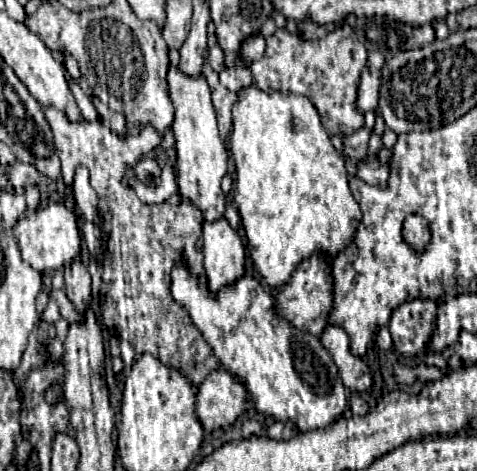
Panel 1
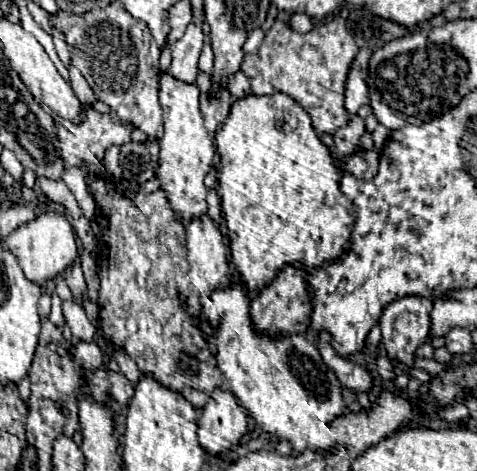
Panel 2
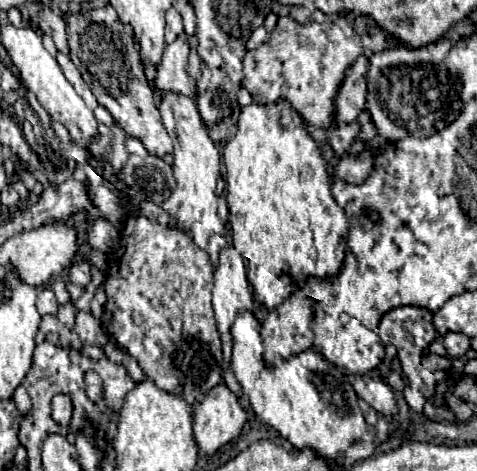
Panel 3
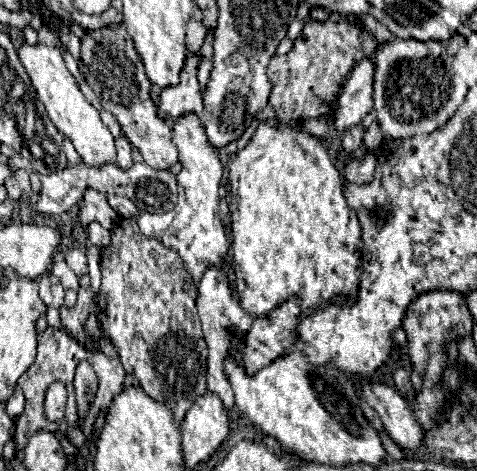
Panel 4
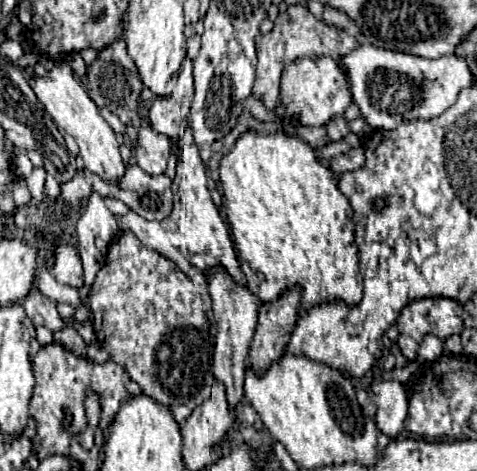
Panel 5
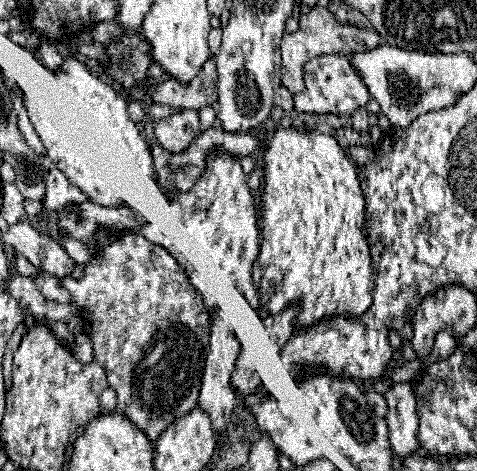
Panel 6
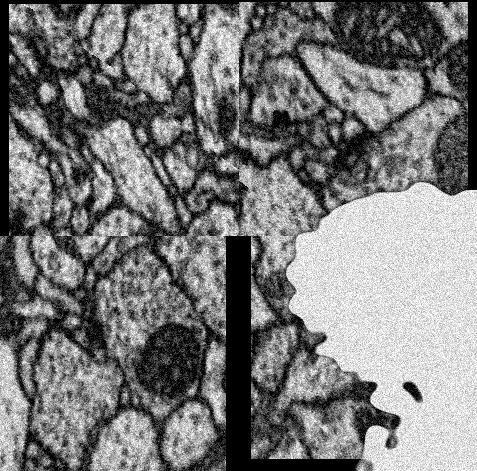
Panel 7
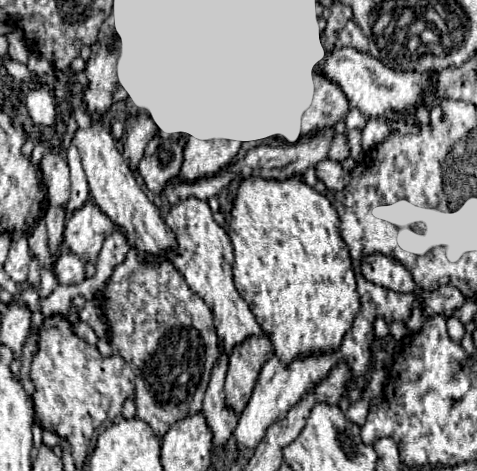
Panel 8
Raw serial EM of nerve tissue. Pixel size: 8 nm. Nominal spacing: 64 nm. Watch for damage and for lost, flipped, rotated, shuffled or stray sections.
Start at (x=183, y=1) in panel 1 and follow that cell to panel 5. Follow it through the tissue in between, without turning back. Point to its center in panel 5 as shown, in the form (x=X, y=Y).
(x=191, y=7)

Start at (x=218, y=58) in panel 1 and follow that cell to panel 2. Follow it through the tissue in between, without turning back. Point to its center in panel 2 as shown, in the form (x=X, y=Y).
(x=206, y=59)

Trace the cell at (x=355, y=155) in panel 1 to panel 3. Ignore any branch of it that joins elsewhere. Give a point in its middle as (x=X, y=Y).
(x=341, y=137)

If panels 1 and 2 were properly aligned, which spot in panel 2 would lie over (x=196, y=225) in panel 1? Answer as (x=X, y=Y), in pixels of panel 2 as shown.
(x=179, y=209)

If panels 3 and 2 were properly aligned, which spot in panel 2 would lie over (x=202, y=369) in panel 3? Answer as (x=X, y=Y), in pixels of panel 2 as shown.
(x=198, y=377)

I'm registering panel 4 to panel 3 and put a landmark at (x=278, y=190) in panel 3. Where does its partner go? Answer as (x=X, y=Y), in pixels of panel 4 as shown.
(x=290, y=195)

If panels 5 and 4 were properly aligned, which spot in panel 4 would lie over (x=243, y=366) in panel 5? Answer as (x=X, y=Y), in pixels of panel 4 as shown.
(x=233, y=381)

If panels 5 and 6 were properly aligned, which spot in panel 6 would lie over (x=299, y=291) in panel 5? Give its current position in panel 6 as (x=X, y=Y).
(x=307, y=296)

